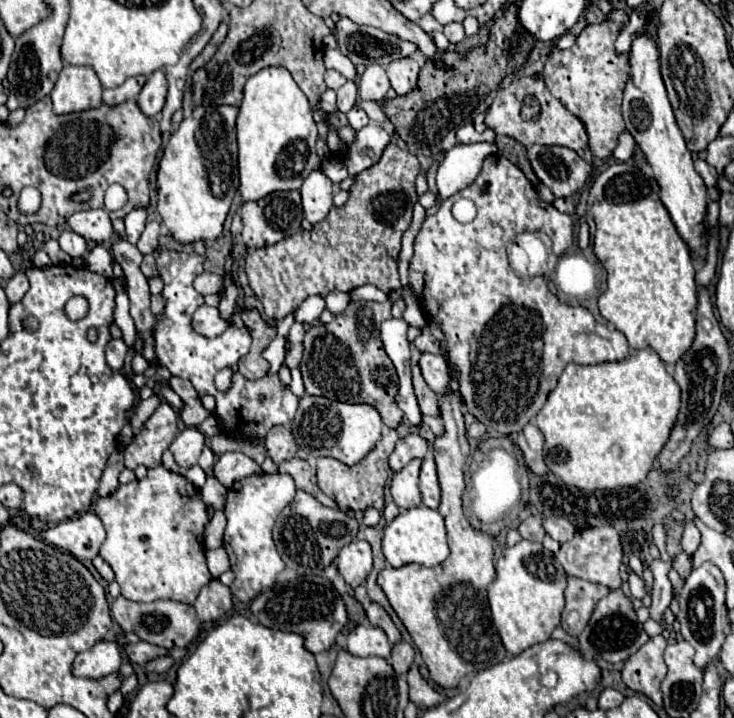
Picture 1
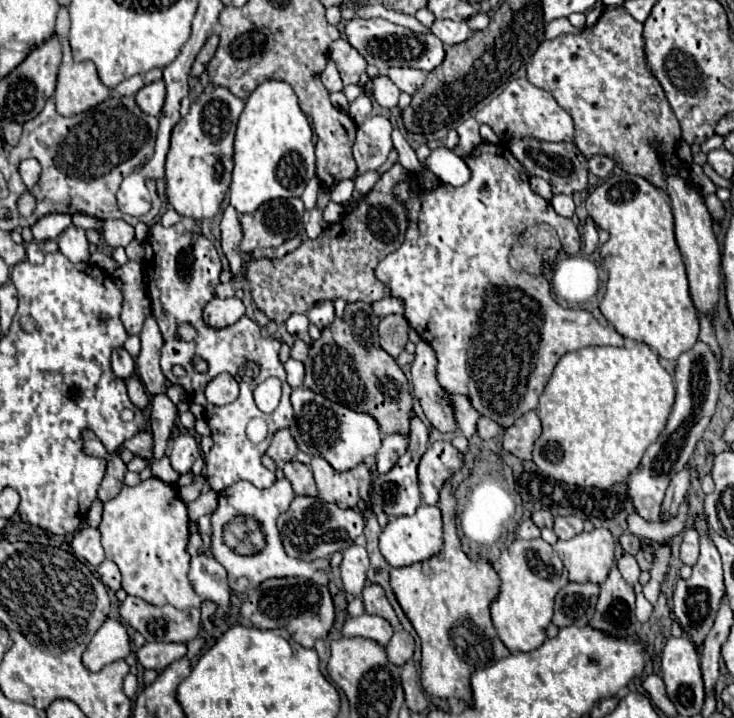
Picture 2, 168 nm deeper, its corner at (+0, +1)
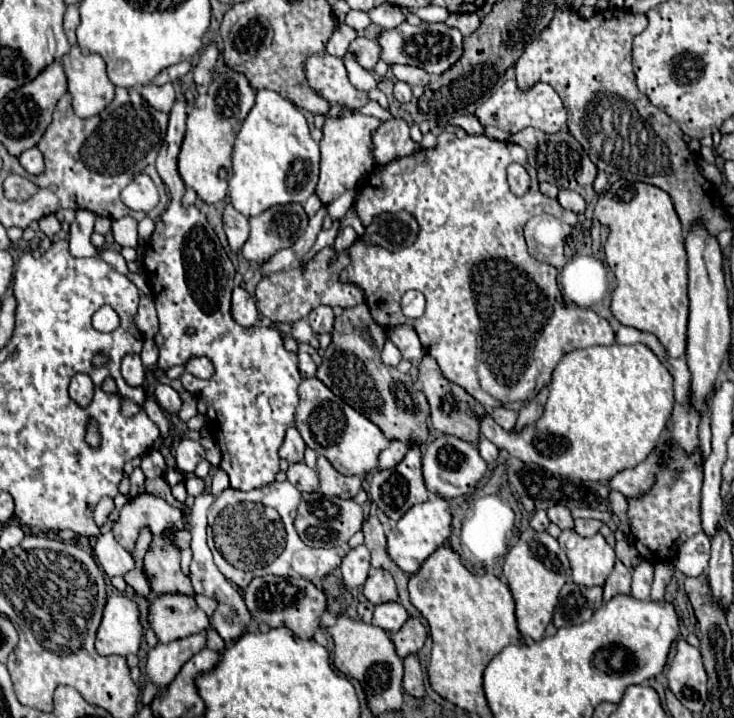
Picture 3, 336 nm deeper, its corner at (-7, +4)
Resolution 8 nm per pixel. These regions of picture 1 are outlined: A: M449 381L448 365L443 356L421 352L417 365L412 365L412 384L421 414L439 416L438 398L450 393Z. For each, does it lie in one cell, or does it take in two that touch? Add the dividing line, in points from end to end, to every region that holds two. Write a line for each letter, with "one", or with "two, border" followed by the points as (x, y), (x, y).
A: two, border (417, 363), (425, 383), (439, 396)

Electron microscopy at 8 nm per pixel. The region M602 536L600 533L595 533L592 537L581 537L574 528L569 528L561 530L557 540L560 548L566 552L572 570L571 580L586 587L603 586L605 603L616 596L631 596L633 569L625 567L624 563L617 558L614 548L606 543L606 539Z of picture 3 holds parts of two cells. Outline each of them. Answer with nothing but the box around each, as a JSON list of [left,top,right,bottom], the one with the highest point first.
[[557,528,617,587],[603,558,633,602]]

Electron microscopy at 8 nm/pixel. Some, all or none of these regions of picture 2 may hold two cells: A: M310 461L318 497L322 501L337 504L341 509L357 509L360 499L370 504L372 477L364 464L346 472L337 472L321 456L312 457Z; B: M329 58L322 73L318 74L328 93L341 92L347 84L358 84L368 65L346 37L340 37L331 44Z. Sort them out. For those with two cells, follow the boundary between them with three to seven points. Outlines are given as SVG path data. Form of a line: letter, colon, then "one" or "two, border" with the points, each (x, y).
A: one
B: two, border (330, 58), (338, 70), (343, 85)

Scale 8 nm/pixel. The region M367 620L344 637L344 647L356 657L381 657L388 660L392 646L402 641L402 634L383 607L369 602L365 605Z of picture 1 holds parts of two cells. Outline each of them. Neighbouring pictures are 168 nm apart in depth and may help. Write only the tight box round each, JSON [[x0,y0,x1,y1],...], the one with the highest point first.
[[365,602,402,645],[344,622,392,660]]

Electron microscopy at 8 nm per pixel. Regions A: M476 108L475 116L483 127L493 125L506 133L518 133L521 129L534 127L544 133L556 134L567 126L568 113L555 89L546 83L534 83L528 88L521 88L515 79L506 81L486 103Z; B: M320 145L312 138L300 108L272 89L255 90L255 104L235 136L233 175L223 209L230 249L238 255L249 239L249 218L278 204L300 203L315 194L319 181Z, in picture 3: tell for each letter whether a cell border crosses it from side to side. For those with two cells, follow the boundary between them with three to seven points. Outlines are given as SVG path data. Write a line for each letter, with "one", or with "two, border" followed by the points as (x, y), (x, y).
A: one
B: two, border (227, 201), (238, 210), (248, 218)

